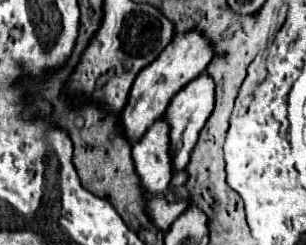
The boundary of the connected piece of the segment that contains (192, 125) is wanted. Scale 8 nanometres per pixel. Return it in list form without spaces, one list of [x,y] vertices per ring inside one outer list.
[[[202,73],[198,75],[194,81],[190,81],[186,87],[182,87],[172,103],[166,109],[166,119],[170,123],[170,151],[172,151],[172,161],[174,161],[174,169],[184,169],[190,161],[190,153],[198,141],[198,133],[204,127],[206,119],[210,117],[210,111],[214,109],[214,79],[210,79],[210,75]]]

